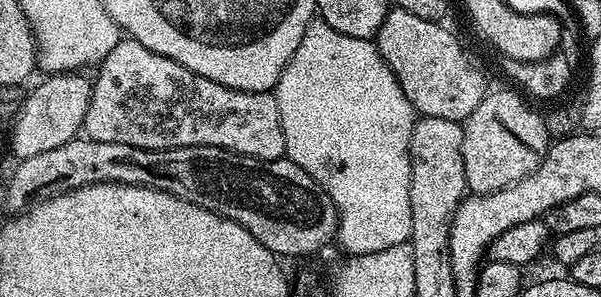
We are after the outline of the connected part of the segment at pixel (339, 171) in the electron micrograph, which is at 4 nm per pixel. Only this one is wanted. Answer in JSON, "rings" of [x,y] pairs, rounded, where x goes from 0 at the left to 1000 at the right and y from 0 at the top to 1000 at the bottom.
{"rings":[[[524,57],[516,67],[512,98],[506,98],[506,125],[499,125],[499,152],[493,152],[493,178],[486,178],[479,219],[469,236],[469,256],[463,263],[461,293],[453,313],[459,327],[459,354],[466,367],[466,434],[473,448],[473,488],[476,492],[474,532],[499,556],[499,569],[506,569],[506,582],[521,596],[539,633],[542,660],[556,684],[556,700],[562,707],[559,818],[576,842],[574,855],[584,862],[632,852],[632,838],[649,838],[652,825],[677,815],[686,771],[682,465],[692,411],[692,377],[689,357],[679,340],[679,327],[672,327],[672,300],[666,300],[666,273],[659,273],[652,232],[646,232],[639,192],[629,175],[627,141],[559,111],[559,98],[552,98],[552,84],[541,77],[534,57]]]}

